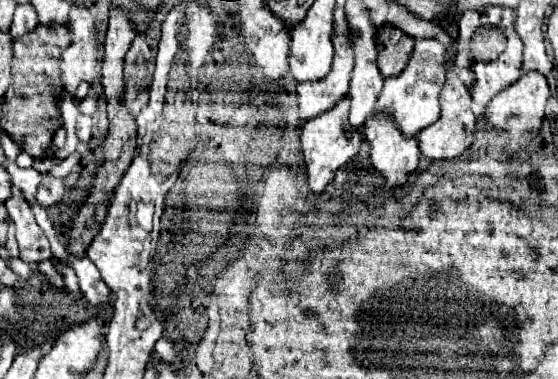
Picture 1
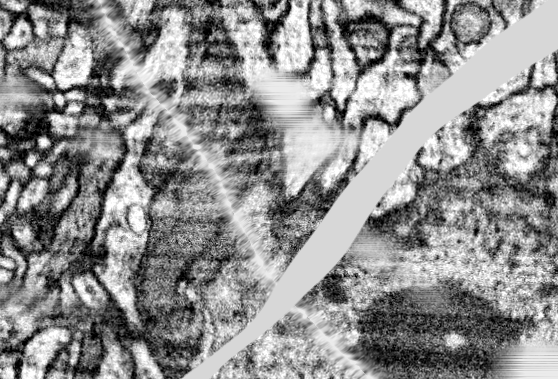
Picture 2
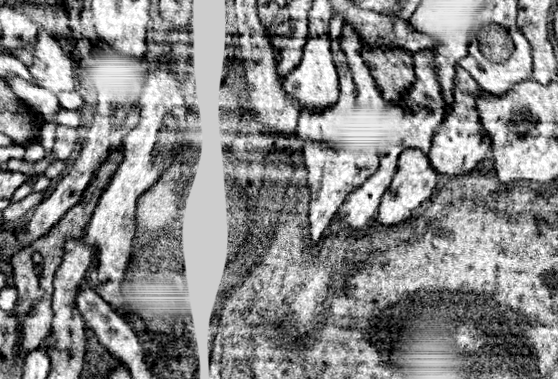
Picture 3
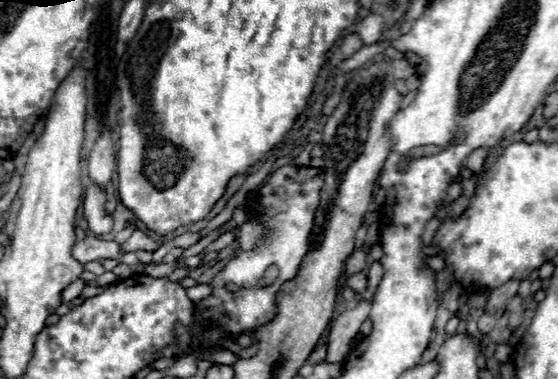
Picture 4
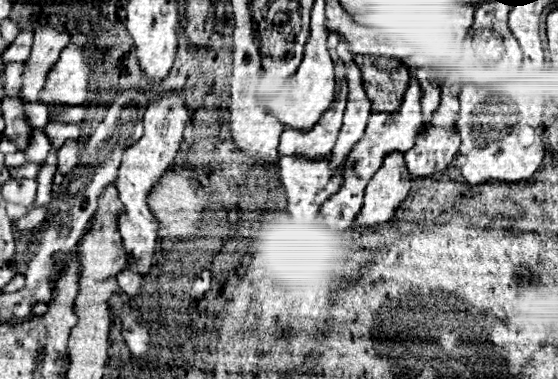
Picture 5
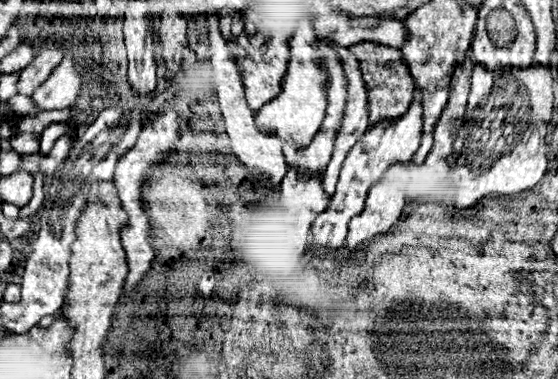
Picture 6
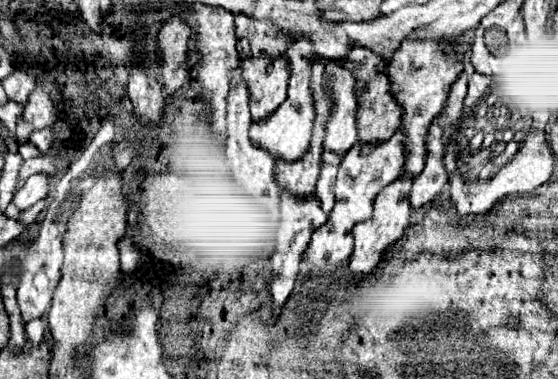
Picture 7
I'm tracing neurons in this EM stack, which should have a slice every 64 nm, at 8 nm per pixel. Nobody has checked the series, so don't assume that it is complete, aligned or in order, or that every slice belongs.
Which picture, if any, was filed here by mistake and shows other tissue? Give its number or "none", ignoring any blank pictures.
4

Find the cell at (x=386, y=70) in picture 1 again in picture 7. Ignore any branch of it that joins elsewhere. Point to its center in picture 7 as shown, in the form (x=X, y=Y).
(x=379, y=116)

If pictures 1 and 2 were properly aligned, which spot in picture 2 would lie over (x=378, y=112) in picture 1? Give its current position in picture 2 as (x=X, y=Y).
(x=362, y=93)

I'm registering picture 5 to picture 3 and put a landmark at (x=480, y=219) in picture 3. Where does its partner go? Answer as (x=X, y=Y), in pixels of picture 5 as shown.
(x=453, y=215)

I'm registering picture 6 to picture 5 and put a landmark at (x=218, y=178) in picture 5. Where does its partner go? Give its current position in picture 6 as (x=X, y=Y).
(x=226, y=179)

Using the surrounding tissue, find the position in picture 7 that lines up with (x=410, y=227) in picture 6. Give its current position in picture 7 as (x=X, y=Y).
(x=421, y=226)

